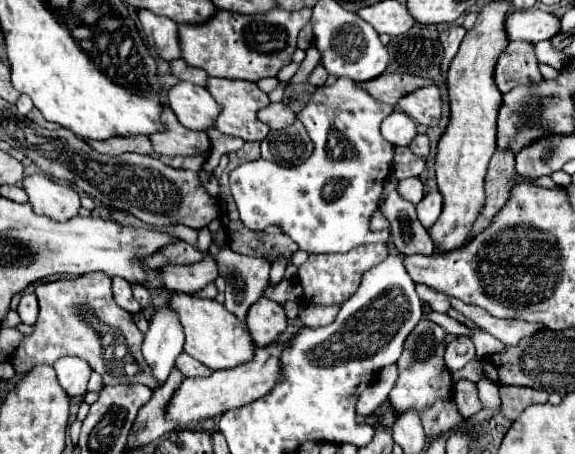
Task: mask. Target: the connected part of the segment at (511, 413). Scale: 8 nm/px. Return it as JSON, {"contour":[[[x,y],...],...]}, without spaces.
{"contour":[[[499,386],[499,396],[501,396],[503,416],[515,420],[527,406],[547,402],[549,394],[545,390],[533,390],[521,386]]]}

